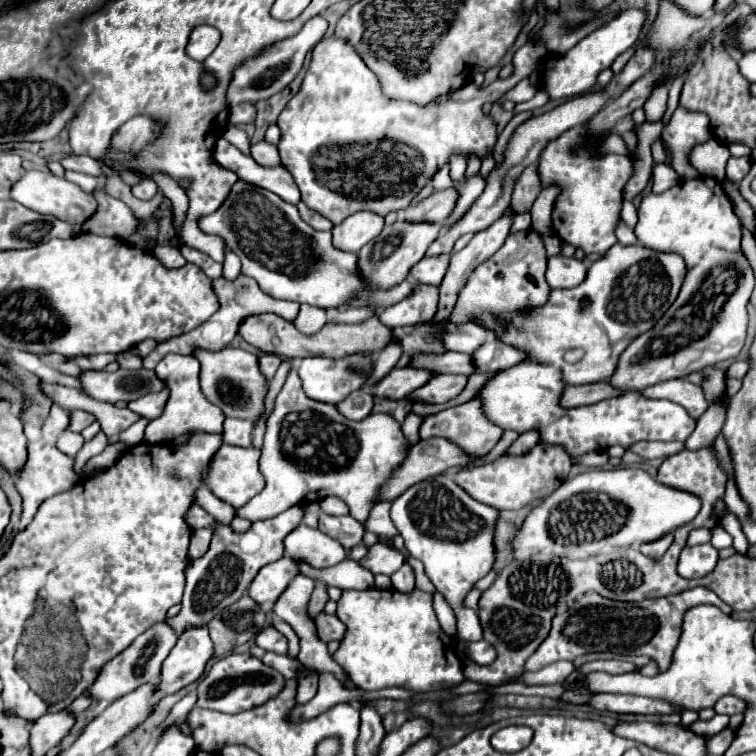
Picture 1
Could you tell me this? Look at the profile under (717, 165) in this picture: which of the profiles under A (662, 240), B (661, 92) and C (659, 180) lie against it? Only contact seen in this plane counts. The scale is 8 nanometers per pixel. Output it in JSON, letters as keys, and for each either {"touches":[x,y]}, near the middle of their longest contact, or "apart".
{"A":{"touches":[710,177]},"B":"apart","C":"apart"}

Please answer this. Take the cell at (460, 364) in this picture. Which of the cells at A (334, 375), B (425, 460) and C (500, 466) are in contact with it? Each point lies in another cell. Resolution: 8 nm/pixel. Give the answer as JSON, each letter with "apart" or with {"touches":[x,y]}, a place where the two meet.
{"A":"apart","B":"apart","C":"apart"}

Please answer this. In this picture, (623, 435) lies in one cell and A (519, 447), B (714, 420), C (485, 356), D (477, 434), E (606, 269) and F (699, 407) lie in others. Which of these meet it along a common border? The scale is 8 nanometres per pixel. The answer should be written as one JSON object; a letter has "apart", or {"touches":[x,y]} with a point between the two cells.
{"A":{"touches":[532,430]},"B":{"touches":[692,431]},"C":{"touches":[514,365]},"D":{"touches":[487,415]},"E":{"touches":[551,364]},"F":{"touches":[672,402]}}

